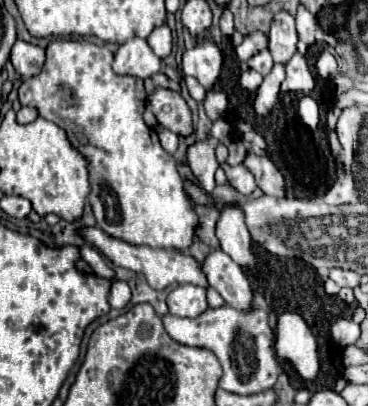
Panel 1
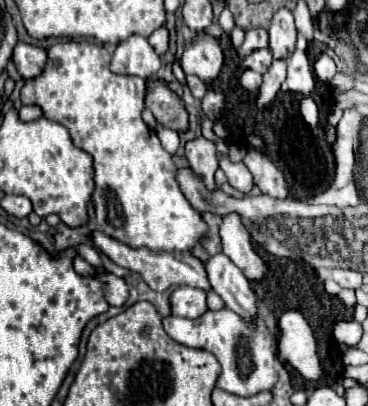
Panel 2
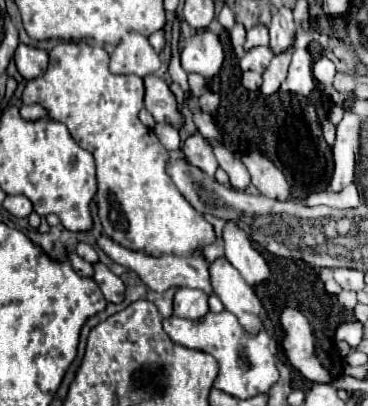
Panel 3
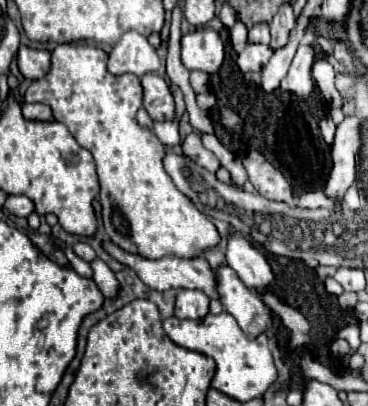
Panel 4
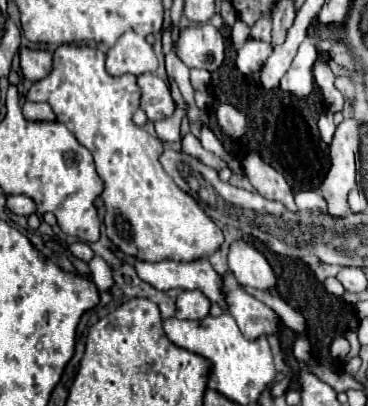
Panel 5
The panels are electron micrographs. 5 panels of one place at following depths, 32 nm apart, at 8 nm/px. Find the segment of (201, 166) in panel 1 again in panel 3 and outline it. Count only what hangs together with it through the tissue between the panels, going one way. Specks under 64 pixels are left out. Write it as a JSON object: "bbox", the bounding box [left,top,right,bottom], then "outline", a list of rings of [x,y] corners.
{"bbox":[184,134,218,174],"outline":[[[192,134],[184,142],[184,156],[198,168],[202,168],[206,174],[214,174],[218,170],[218,162],[214,158],[212,148],[204,142],[200,134]]]}

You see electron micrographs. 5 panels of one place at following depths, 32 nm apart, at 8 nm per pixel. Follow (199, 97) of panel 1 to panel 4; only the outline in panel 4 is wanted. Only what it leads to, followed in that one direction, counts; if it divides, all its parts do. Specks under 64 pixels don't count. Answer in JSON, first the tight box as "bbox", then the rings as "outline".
{"bbox":[190,72,208,92],"outline":[[[190,72],[190,84],[194,88],[194,92],[204,92],[206,86],[208,86],[208,74],[206,72]]]}

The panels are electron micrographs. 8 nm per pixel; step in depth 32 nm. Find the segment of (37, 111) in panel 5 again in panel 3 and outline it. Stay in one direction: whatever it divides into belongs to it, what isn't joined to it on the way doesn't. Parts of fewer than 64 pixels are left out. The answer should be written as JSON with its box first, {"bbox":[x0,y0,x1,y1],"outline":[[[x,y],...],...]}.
{"bbox":[20,104,48,120],"outline":[[[30,104],[30,106],[22,106],[20,114],[24,120],[40,120],[40,118],[48,118],[48,110],[40,104]]]}

